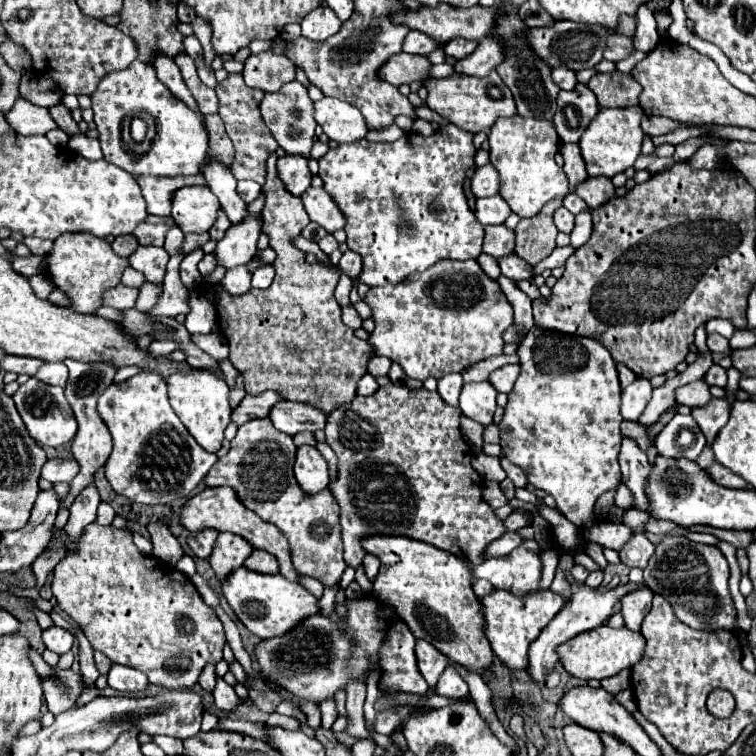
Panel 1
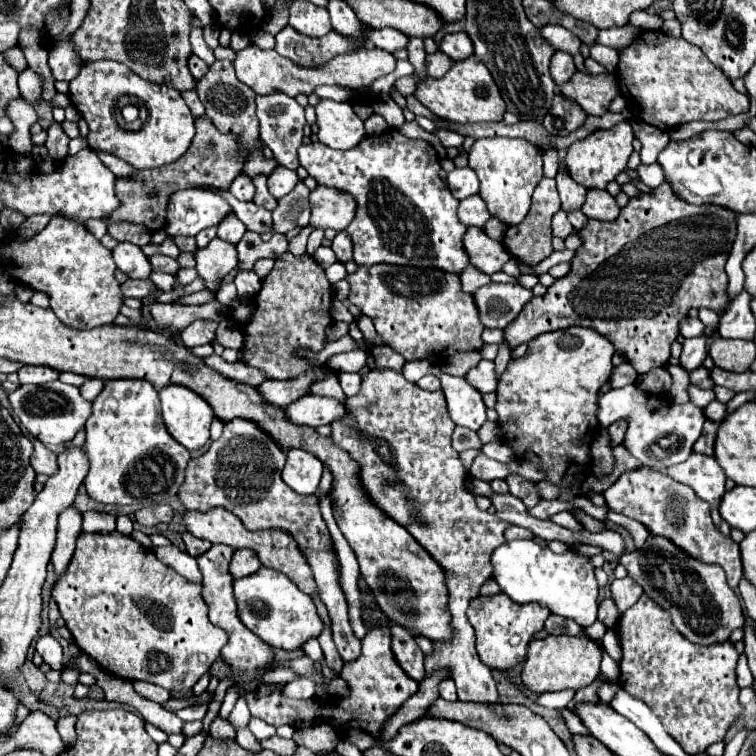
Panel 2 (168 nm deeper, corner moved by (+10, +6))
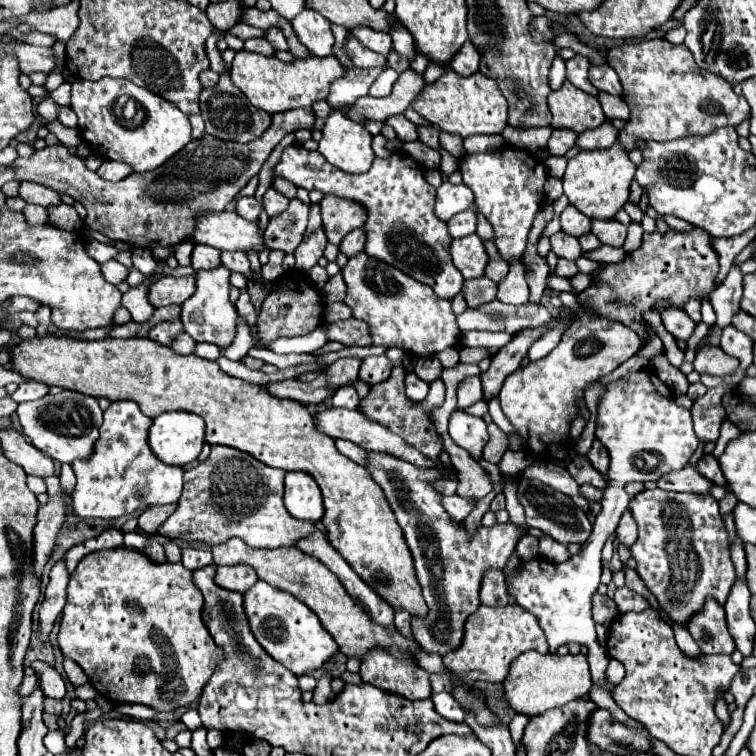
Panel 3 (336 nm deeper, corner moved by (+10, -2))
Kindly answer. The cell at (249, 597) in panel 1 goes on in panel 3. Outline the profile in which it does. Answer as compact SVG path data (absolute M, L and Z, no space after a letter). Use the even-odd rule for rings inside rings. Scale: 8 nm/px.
M258 581L244 593L244 611L256 641L268 651L268 655L272 655L296 675L318 669L338 651L332 635L322 627L320 619L306 605L302 605L294 595L274 589L266 581Z

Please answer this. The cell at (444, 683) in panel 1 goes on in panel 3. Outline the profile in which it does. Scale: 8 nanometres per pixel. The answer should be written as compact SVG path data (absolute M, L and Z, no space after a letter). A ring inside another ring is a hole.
M436 693L434 697L432 697L432 701L434 701L434 707L436 707L436 711L444 717L444 719L448 719L448 721L464 721L464 713L462 713L462 707L460 707L460 703L450 695L450 693Z

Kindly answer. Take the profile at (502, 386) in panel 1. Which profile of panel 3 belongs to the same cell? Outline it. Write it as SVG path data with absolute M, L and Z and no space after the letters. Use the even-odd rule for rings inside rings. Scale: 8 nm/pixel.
M480 375L476 377L468 377L458 385L458 407L466 409L470 405L474 405L476 401L484 399L484 391L482 391L482 381Z

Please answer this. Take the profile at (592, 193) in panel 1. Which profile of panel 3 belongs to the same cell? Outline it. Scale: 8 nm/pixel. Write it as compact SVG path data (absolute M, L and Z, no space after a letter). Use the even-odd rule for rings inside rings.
M592 219L592 233L600 239L600 243L622 247L626 239L626 225L616 219Z

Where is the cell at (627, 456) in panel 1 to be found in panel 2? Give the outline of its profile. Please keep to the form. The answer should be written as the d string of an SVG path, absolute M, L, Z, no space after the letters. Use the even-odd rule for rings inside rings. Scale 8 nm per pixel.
M640 467L636 471L624 473L610 489L604 491L604 499L612 511L644 523L652 535L670 539L684 553L692 555L692 559L720 565L726 573L728 585L732 589L738 587L738 581L742 575L738 543L734 543L730 537L724 537L720 529L716 531L716 525L710 517L710 505L704 503L688 485L672 481L664 473Z

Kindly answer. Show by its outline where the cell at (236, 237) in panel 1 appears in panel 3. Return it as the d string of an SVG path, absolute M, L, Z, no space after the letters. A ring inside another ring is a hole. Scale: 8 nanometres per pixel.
M224 265L214 267L214 269L200 269L196 273L196 291L190 299L182 303L182 325L184 331L194 339L194 341L208 341L218 347L228 347L234 339L234 327L236 327L236 309L228 301L230 295L230 275Z

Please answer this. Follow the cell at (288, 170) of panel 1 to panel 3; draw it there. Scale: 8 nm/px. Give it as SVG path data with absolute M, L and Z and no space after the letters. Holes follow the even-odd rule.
M268 189L266 195L264 195L264 207L266 207L266 213L268 217L272 215L278 215L282 213L286 207L288 207L288 197L284 197L282 193L278 193L276 189Z

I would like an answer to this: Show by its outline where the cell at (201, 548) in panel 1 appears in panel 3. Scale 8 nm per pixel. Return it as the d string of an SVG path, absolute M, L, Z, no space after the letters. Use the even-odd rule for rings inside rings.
M182 549L182 565L190 571L196 571L200 567L212 565L212 553L210 551L202 551L202 549Z

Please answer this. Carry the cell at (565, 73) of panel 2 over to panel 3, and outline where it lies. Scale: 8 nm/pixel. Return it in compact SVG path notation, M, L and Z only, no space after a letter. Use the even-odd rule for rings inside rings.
M576 55L576 57L566 61L566 79L572 85L576 85L578 89L582 89L586 93L592 93L592 95L598 95L598 89L592 87L592 83L588 81L588 69L590 69L588 57Z

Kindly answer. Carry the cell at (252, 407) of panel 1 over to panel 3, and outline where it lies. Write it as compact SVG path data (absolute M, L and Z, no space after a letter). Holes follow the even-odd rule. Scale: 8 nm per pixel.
M346 357L346 359L338 359L334 361L328 369L326 369L326 381L330 383L330 387L340 387L340 385L350 385L358 379L358 369L360 369L362 359L356 357Z

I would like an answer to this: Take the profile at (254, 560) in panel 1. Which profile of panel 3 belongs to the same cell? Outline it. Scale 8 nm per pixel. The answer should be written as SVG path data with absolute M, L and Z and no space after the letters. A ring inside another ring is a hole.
M228 565L228 567L218 567L218 571L216 571L216 583L230 591L244 593L256 581L258 581L256 571L246 565Z

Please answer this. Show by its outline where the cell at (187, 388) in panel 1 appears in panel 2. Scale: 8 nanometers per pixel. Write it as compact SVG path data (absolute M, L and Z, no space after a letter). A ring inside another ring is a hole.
M180 385L164 387L160 391L160 401L166 431L188 451L202 449L210 439L212 407L200 395Z

